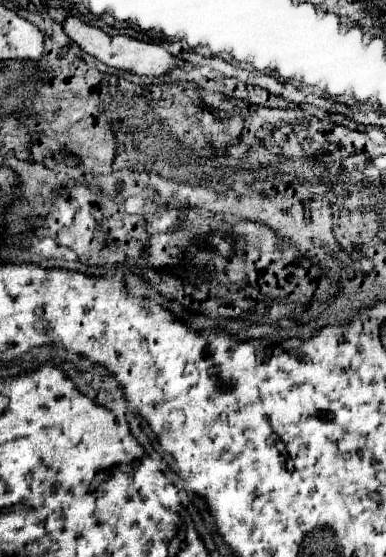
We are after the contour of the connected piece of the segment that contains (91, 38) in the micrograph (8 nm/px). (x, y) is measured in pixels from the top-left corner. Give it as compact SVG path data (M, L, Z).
M66 17L64 23L62 23L62 29L88 55L92 55L98 61L102 61L110 67L116 67L116 69L126 69L126 71L132 71L132 73L138 73L138 75L148 75L148 77L160 77L160 75L170 73L178 65L178 59L172 57L164 47L160 47L156 43L140 41L140 39L126 37L126 35L110 37L100 27L90 27L90 25L82 23L78 17Z

